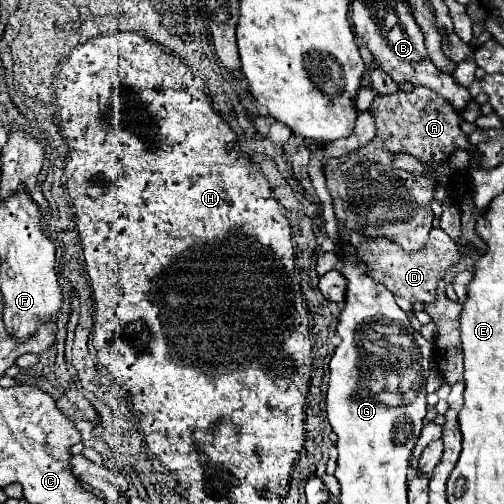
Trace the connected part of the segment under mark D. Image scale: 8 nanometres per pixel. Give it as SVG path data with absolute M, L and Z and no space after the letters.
M432 228L430 238L424 244L424 248L418 252L412 252L412 254L404 252L402 246L398 246L396 242L392 242L384 236L364 236L360 232L350 232L348 242L352 246L356 246L358 254L364 258L364 262L368 262L368 272L372 274L372 278L382 282L396 296L406 298L410 304L414 304L414 302L428 304L430 300L434 300L438 280L444 276L448 266L452 266L460 260L456 242L442 228Z

